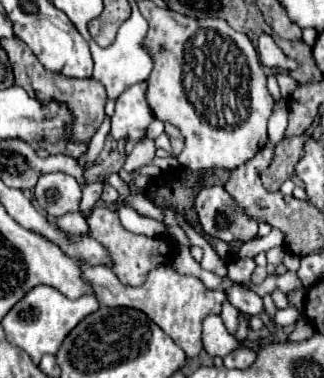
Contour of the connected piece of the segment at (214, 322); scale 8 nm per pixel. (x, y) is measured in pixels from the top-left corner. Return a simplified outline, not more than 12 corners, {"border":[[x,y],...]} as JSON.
{"border":[[220,315],[204,317],[202,343],[210,357],[226,357],[240,345],[258,351],[258,341],[238,341]]}

